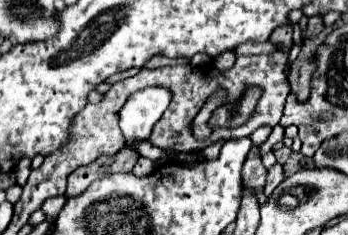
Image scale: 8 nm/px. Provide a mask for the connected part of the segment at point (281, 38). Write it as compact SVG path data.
M282 25L282 29L276 29L276 31L270 35L270 39L272 39L274 43L284 43L284 45L280 47L280 51L288 51L288 49L292 47L292 27L290 27L290 25Z

